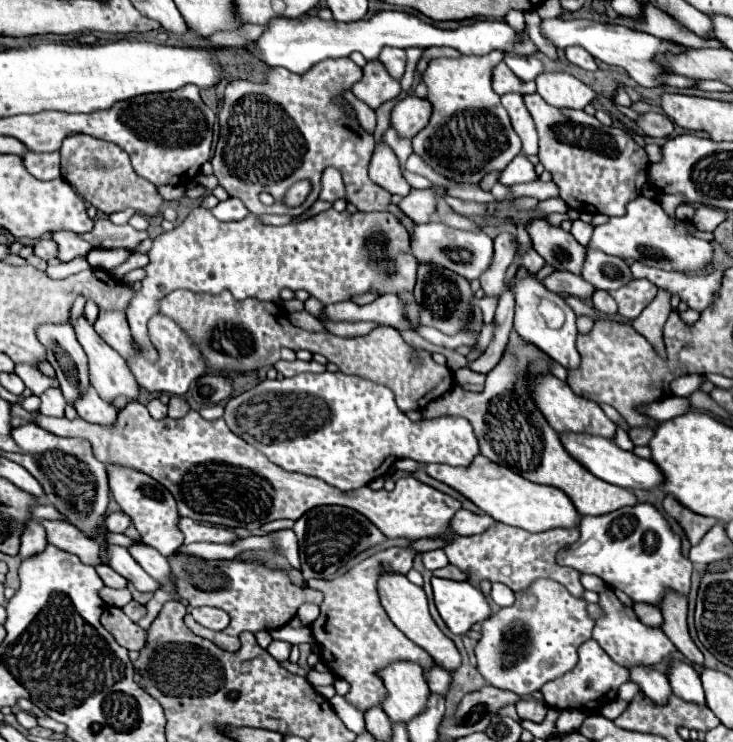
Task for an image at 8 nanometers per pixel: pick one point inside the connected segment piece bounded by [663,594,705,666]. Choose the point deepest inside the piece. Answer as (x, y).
(675, 609)

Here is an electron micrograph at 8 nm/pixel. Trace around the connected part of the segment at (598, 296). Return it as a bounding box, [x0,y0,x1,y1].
[591,290,617,316]

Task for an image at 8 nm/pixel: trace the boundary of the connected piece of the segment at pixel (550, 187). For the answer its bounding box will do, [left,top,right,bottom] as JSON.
[509,180,559,200]

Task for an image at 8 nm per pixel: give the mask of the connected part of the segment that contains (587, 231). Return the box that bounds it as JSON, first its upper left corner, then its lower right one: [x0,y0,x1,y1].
[571,220,593,246]

